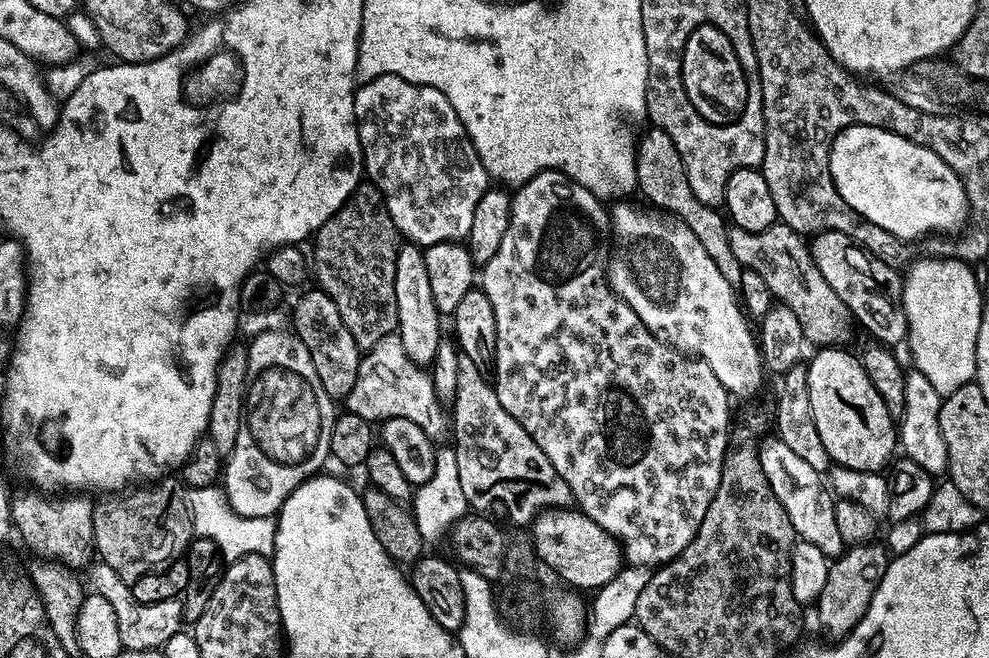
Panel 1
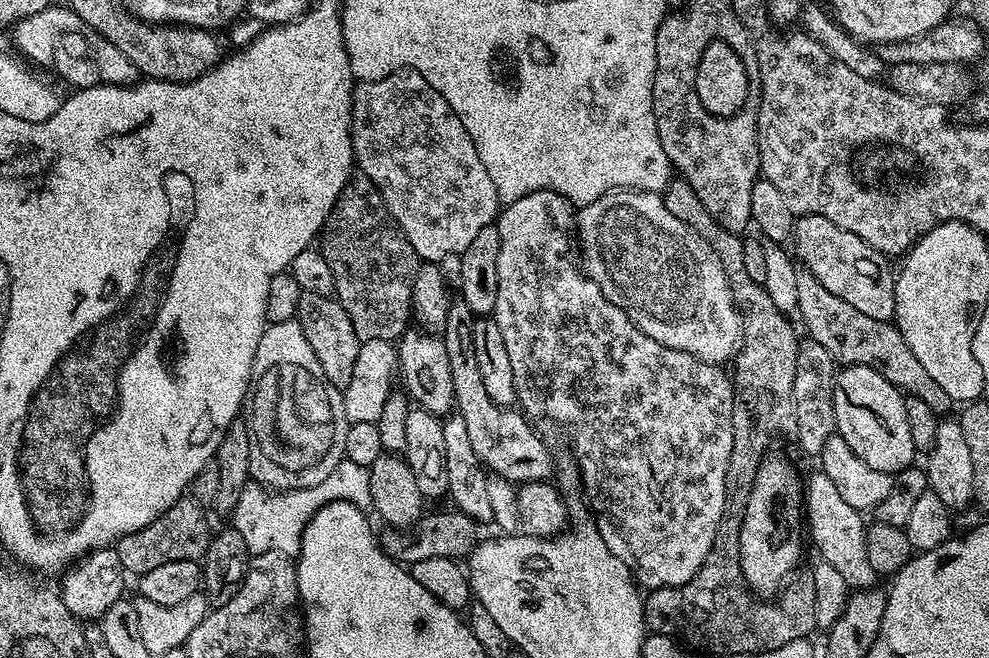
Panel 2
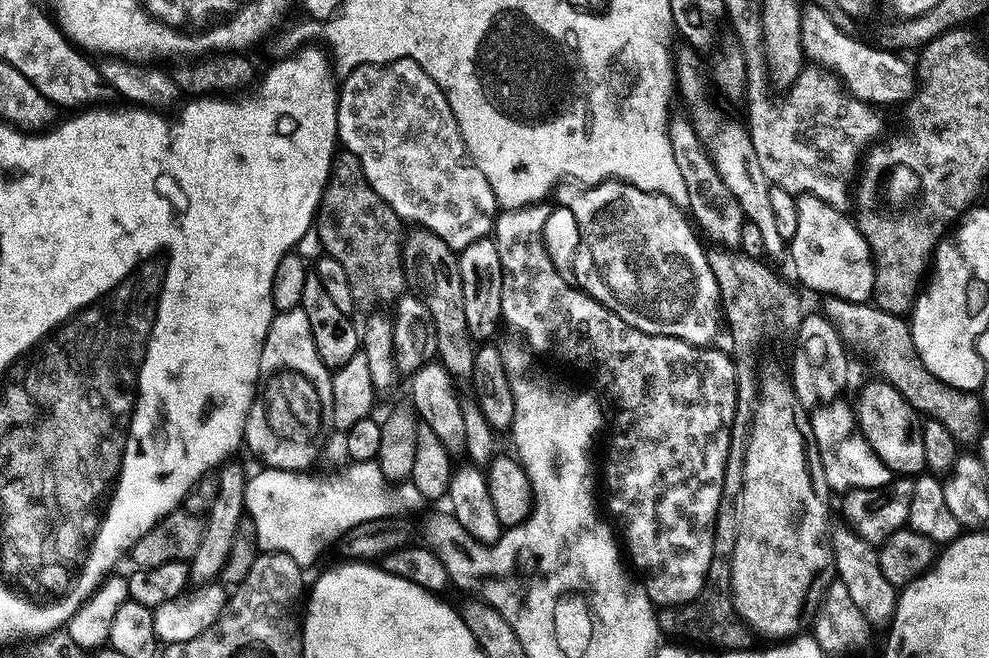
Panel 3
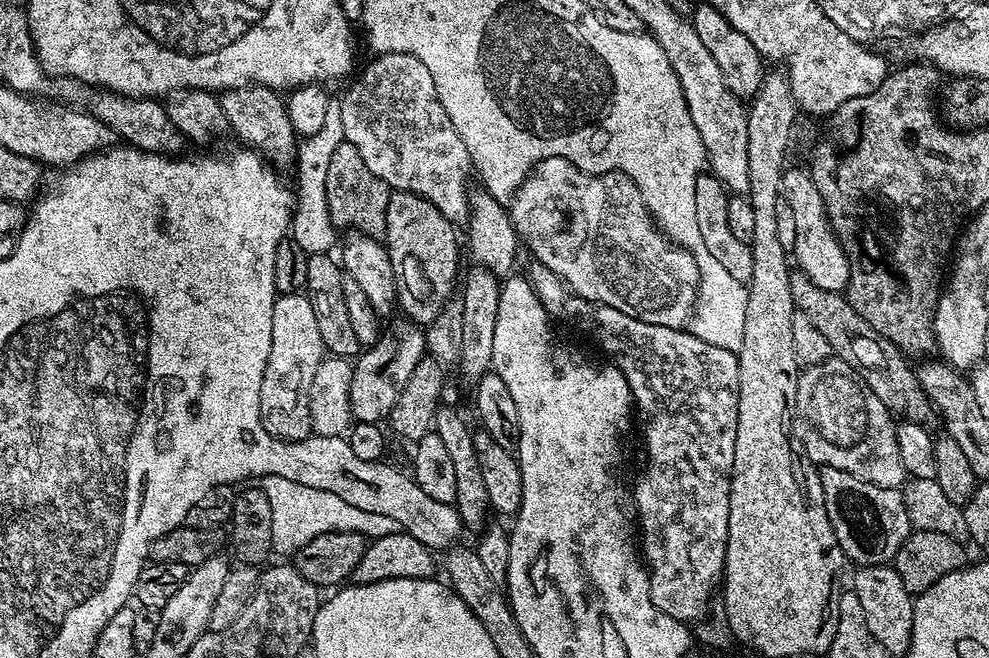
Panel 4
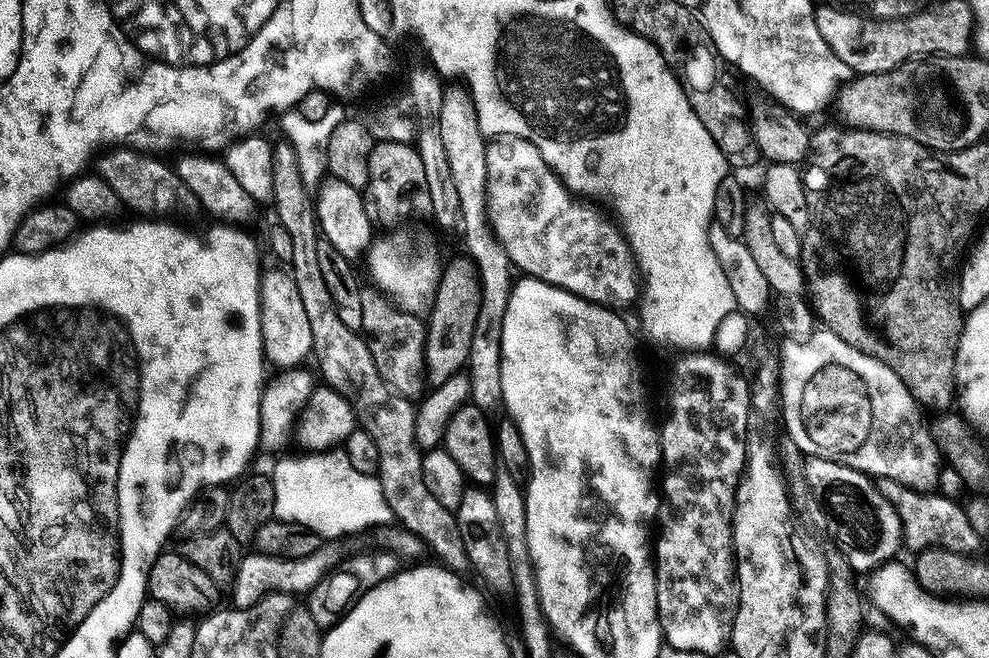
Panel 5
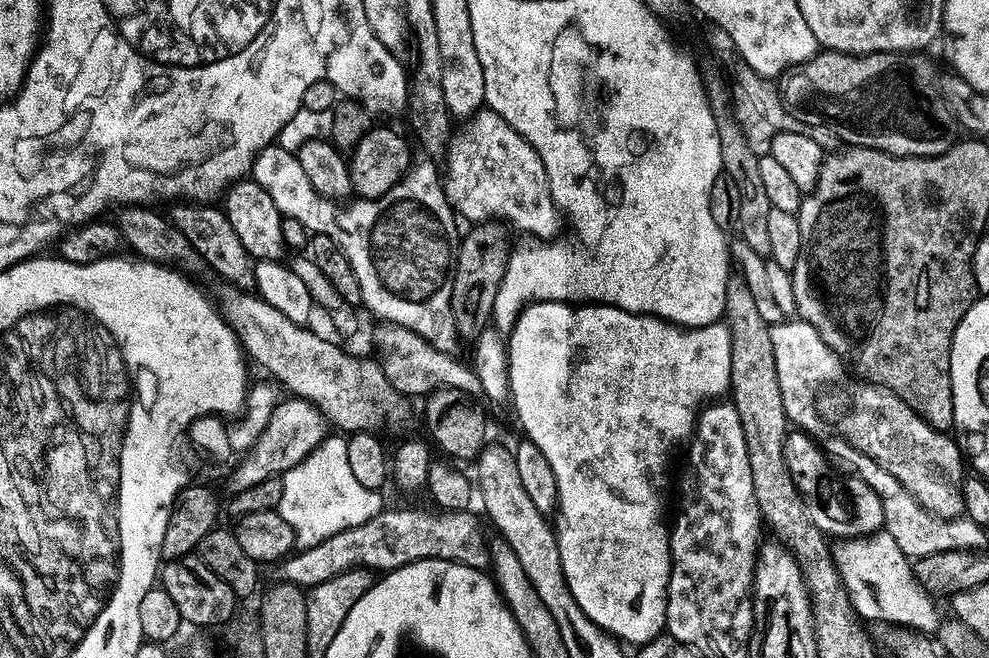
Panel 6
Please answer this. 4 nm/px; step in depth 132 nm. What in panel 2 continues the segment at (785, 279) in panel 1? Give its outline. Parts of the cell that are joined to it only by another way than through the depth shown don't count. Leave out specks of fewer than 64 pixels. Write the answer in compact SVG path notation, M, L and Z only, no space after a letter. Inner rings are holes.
M801 275L797 290L798 316L799 319L804 319L804 328L808 331L805 333L814 342L818 342L818 346L822 346L822 350L826 350L826 354L830 354L837 365L870 366L901 392L926 402L926 406L937 414L944 414L948 407L953 407L954 401L946 394L946 390L942 390L942 386L938 386L938 382L934 382L934 378L926 374L922 362L914 358L906 338L895 323L870 318L870 314L854 310L850 302L842 302L842 298L830 294L830 290L826 290L813 276Z

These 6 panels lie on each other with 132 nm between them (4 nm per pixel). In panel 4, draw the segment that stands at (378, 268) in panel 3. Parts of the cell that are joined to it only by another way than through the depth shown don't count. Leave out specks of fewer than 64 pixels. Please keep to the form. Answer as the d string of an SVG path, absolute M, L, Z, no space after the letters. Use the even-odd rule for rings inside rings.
M343 142L334 154L326 173L326 205L329 206L330 222L337 230L352 228L353 233L361 236L384 238L387 234L387 206L390 189L366 162L362 162L362 154L358 154L358 146Z

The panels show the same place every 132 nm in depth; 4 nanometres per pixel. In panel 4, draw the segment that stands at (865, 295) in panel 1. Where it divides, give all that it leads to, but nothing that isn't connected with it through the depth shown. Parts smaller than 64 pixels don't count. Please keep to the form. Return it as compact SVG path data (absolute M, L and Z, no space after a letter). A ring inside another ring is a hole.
M785 167L784 177L780 183L780 195L790 206L794 214L794 260L799 271L805 272L814 282L814 286L822 286L822 290L843 293L850 278L850 262L846 258L844 248L836 239L830 218L826 214L826 206L822 202L822 194L814 182L811 171L800 168Z

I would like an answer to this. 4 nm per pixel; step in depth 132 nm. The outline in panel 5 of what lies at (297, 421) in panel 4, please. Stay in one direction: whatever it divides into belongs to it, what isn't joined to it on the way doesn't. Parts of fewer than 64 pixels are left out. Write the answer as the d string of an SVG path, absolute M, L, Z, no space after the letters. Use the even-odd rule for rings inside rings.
M268 269L261 275L260 281L260 317L262 318L262 336L264 357L269 365L274 364L279 370L299 367L312 353L313 338L310 333L310 320L303 309L302 298L298 295L297 284L287 271Z

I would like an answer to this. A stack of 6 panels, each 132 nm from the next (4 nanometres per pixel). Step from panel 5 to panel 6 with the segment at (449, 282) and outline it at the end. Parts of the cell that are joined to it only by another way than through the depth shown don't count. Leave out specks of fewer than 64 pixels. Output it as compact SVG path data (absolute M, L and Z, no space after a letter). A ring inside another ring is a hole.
M480 222L468 233L463 233L456 249L456 263L452 269L452 308L454 326L456 327L457 337L461 341L475 342L478 334L482 334L484 328L489 327L492 319L492 307L494 306L494 294L498 294L498 286L506 274L510 247L508 248L509 229L500 222Z

